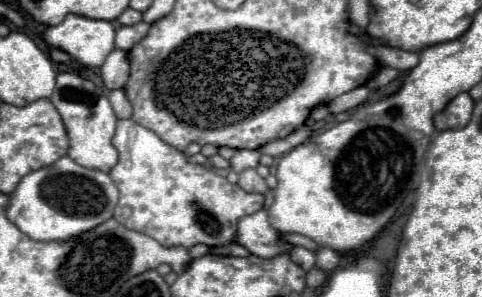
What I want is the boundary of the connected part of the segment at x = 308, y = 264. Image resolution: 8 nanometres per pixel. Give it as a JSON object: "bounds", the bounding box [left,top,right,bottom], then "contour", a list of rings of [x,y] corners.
{"bounds":[290,246,316,270],"contour":[[[296,246],[292,252],[290,252],[290,258],[298,264],[298,266],[302,266],[302,270],[312,270],[314,268],[314,262],[316,262],[316,256],[314,256],[314,252],[310,252],[310,250],[306,250],[306,248],[300,248],[300,246]]]}

